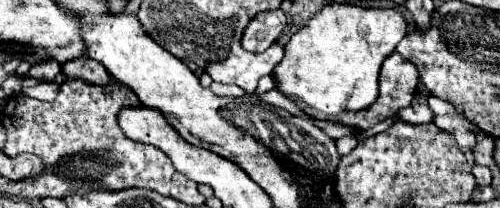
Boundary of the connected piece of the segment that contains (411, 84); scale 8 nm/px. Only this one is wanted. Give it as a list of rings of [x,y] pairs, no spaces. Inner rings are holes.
[[[392,53],[384,63],[380,71],[380,97],[378,101],[364,109],[368,111],[364,121],[360,119],[350,119],[350,113],[344,113],[340,117],[326,117],[314,109],[304,109],[308,115],[318,117],[318,119],[330,119],[330,121],[340,121],[340,123],[354,123],[358,129],[370,129],[372,125],[394,117],[400,109],[408,107],[412,103],[412,97],[418,87],[418,71],[416,65],[408,63],[400,53]]]

